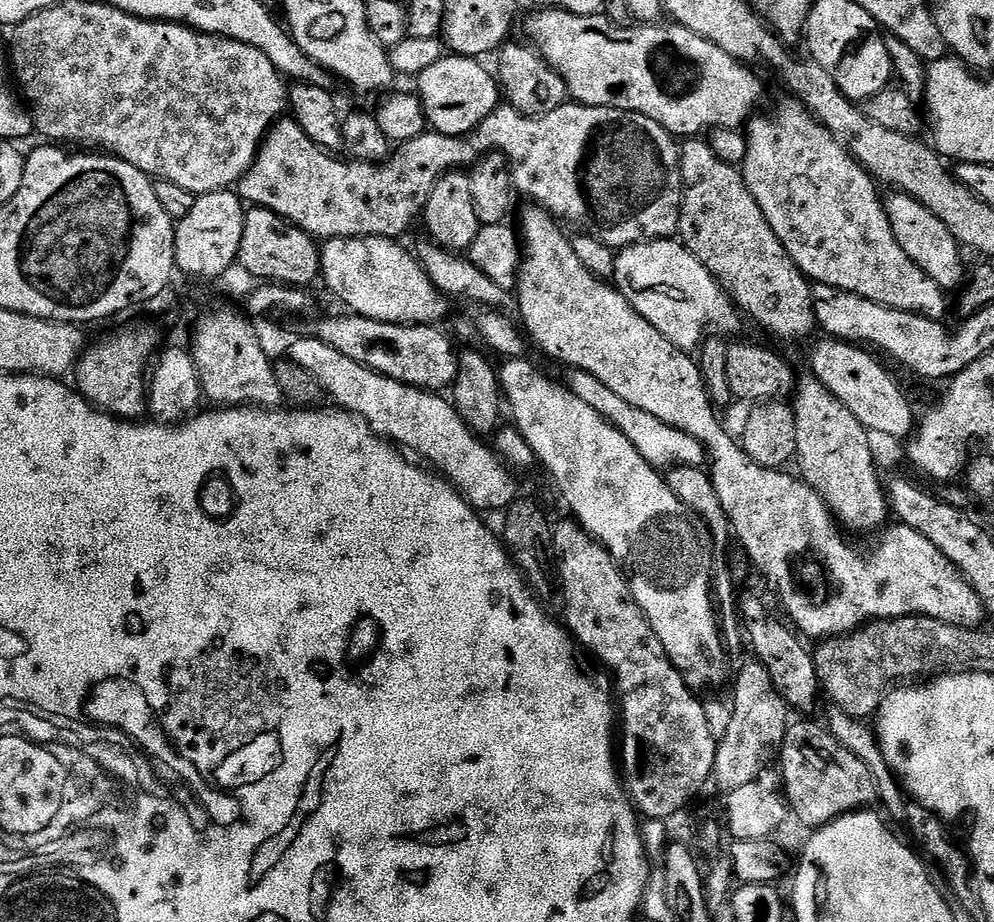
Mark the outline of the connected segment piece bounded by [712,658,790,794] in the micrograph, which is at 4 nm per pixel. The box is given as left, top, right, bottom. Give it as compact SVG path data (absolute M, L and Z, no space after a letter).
M756 658L746 661L736 674L732 700L732 716L724 733L719 735L715 752L713 783L729 794L757 781L768 754L784 743L790 723L790 708L774 688L770 674Z

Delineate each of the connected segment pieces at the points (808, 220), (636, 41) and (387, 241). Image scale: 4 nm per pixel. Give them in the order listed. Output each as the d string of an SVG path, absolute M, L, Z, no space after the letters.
M795 98L787 99L773 110L772 116L756 114L747 121L748 145L746 146L746 158L742 165L746 186L750 190L750 194L754 194L754 202L758 202L762 214L766 214L766 222L770 222L770 230L774 230L774 234L778 234L778 242L782 242L782 246L786 246L790 258L794 258L794 262L802 269L809 281L841 288L850 294L858 294L870 302L881 304L887 308L897 308L903 312L913 312L931 320L943 321L945 319L944 311L948 308L947 302L944 301L945 289L937 286L930 278L926 278L926 274L922 274L922 270L918 270L918 266L914 266L914 262L910 262L906 250L902 250L902 246L898 246L898 238L894 238L894 230L890 230L890 218L884 209L882 196L876 193L877 181L865 172L864 167L836 139L836 135L821 120L817 120L814 113L810 112L803 102Z
M544 8L540 10L537 16L529 18L529 37L527 36L527 39L535 45L540 55L544 57L544 61L568 83L568 95L575 103L594 106L595 108L617 108L627 112L637 112L654 122L658 122L667 132L671 132L677 138L696 138L713 128L740 128L757 111L756 103L760 100L760 84L752 74L753 69L741 64L730 54L726 54L726 50L718 50L718 46L714 46L714 42L706 42L706 38L698 38L698 34L690 34L690 30L686 30L681 24L664 23L648 22L643 26L620 28L616 24L611 24L602 14L579 16L561 8Z
M356 236L352 240L338 238L323 241L320 250L320 276L328 283L328 288L345 304L349 313L365 316L378 322L391 324L431 324L435 325L448 312L449 297L430 282L430 278L420 267L411 251L408 252L395 239L387 236Z

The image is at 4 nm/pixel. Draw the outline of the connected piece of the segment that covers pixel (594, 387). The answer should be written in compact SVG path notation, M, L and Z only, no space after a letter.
M570 368L567 369L566 375L568 375L568 380L566 379L568 391L573 392L582 402L586 402L586 406L594 406L594 410L598 410L601 418L613 424L632 443L634 450L638 450L638 454L646 458L651 468L667 470L675 466L681 470L687 470L699 468L705 463L704 445L700 444L696 438L690 438L690 434L682 434L682 430L674 430L666 426L666 422L654 418L654 414L646 414L646 410L638 410L638 406L630 406L630 402L618 398L614 390L602 386L602 382L598 382L594 374L586 374L586 370Z

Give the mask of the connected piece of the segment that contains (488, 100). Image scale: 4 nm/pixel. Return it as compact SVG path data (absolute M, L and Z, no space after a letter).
M445 54L434 66L422 70L415 81L415 91L424 108L427 127L447 136L466 136L473 132L501 103L502 93L498 80L483 68L479 59L471 56Z

